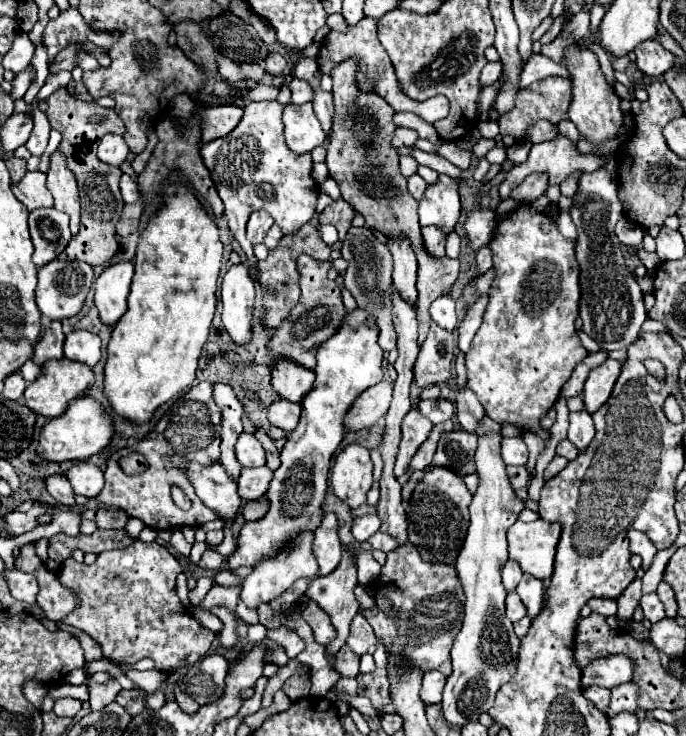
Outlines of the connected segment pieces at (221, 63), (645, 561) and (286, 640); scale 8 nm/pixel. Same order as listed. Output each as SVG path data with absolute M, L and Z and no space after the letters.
M220 53L216 55L216 63L218 63L218 71L224 79L238 81L238 83L242 83L242 81L258 83L266 75L266 71L258 63L238 63L228 57L222 57Z
M630 531L628 539L630 539L630 551L640 555L642 557L642 567L648 569L652 559L654 559L654 555L656 555L656 551L658 551L654 547L654 543L642 531Z
M282 625L278 629L268 629L267 637L285 649L287 656L292 659L300 653L304 647L304 641L294 632Z

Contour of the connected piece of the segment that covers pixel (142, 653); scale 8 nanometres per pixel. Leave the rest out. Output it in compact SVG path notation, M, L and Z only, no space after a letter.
M136 539L126 549L104 551L92 565L76 563L70 557L62 563L58 579L76 593L78 605L62 623L90 635L112 663L136 663L148 657L164 675L194 665L208 653L216 633L182 611L176 595L178 573L182 573L182 565L156 541L142 543Z

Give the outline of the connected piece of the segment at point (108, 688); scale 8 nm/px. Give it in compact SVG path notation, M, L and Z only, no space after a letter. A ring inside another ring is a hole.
M116 679L108 681L106 685L96 685L96 683L90 683L90 709L92 711L98 711L98 709L104 709L108 703L112 703L118 695L118 691L122 689L120 683Z

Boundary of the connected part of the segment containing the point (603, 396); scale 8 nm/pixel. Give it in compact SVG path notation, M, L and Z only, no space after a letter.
M606 359L600 367L590 371L582 393L588 413L596 413L608 401L620 371L622 371L622 363L614 359Z

